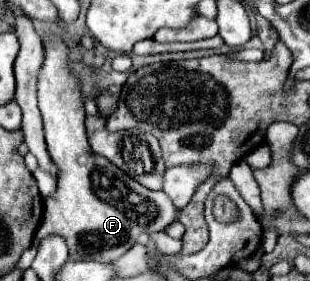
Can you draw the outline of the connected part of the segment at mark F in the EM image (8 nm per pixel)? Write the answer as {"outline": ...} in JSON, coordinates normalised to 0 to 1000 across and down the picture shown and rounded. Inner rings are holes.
{"outline":[[[161,125],[142,146],[142,174],[148,203],[123,260],[123,381],[142,416],[148,516],[194,616],[181,687],[142,712],[116,858],[129,865],[142,836],[200,836],[219,865],[226,922],[361,936],[439,865],[452,829],[529,822],[568,786],[574,744],[555,737],[523,680],[471,673],[342,559],[290,537],[271,459],[271,345],[252,281],[219,246],[226,174],[187,125]]]}

